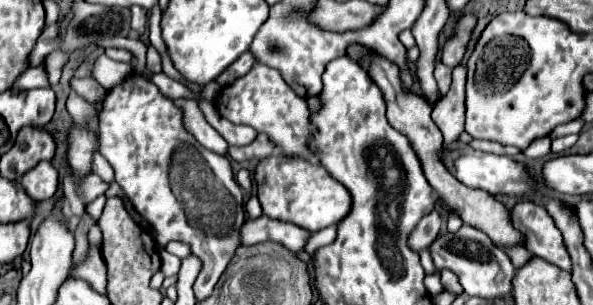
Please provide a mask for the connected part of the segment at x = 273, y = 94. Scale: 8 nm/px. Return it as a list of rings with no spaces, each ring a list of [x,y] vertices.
[[[255,64],[243,78],[221,90],[221,94],[215,100],[215,106],[219,114],[229,122],[247,124],[253,126],[257,132],[265,132],[285,156],[303,156],[307,160],[317,158],[307,148],[307,142],[313,134],[313,126],[307,120],[309,118],[307,102],[285,84],[281,72],[277,72],[275,68]]]

